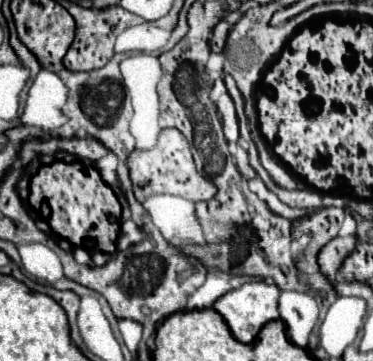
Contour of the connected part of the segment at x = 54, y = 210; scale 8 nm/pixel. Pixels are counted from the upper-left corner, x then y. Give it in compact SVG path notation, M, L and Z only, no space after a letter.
M54 161L50 165L40 165L40 169L30 179L28 203L38 213L38 217L50 225L54 233L70 241L74 247L110 255L114 253L122 207L112 189L104 183L100 173L92 165L84 161Z

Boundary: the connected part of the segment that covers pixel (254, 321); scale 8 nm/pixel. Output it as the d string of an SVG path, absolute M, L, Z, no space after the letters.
M250 281L250 283L244 283L242 287L222 295L214 303L214 311L218 311L222 315L222 319L230 327L232 335L240 343L250 343L268 321L274 321L280 317L278 315L278 295L280 295L280 289L276 285L266 285L262 281Z

